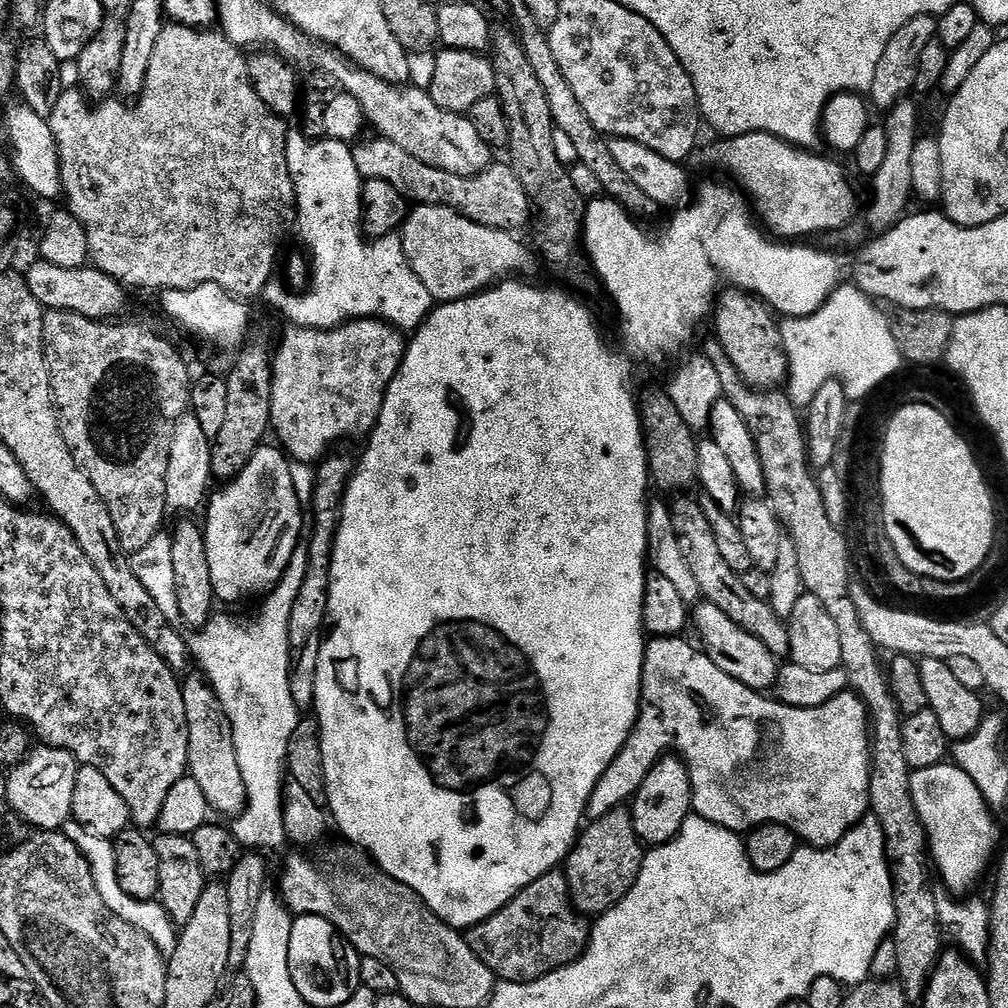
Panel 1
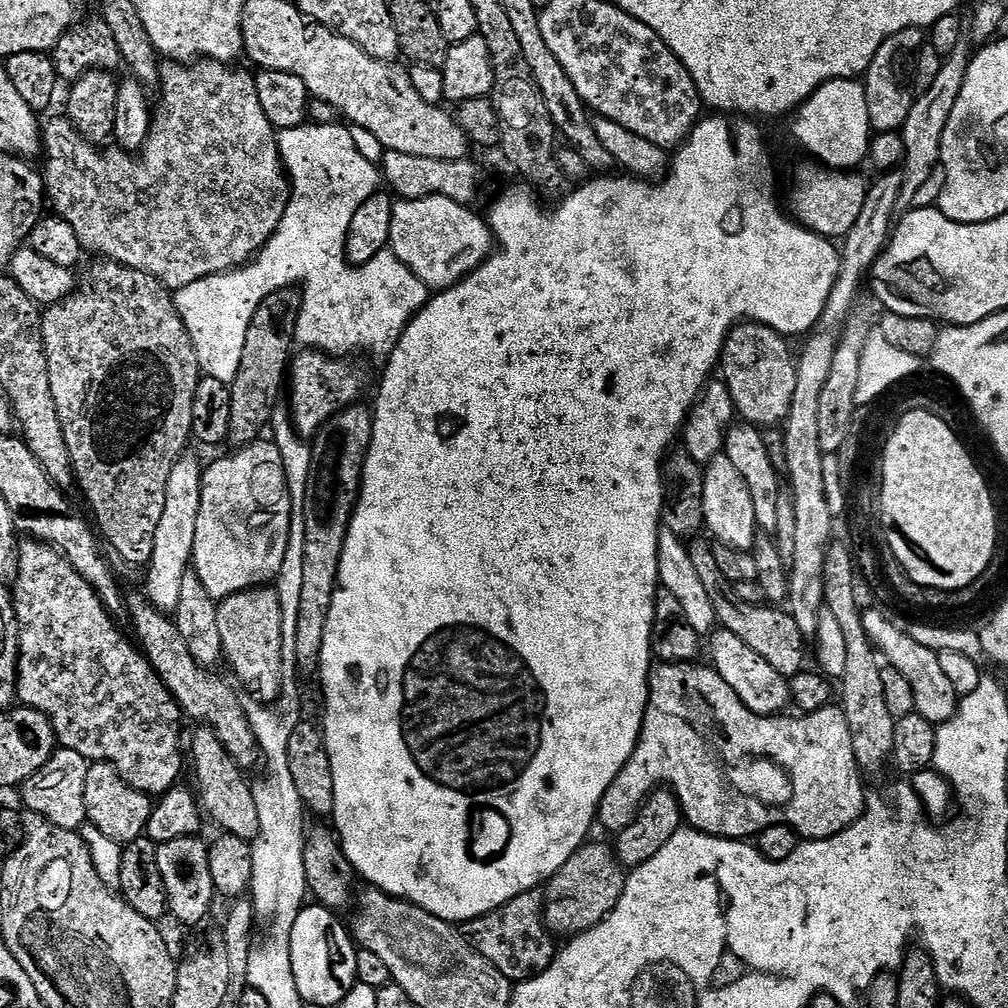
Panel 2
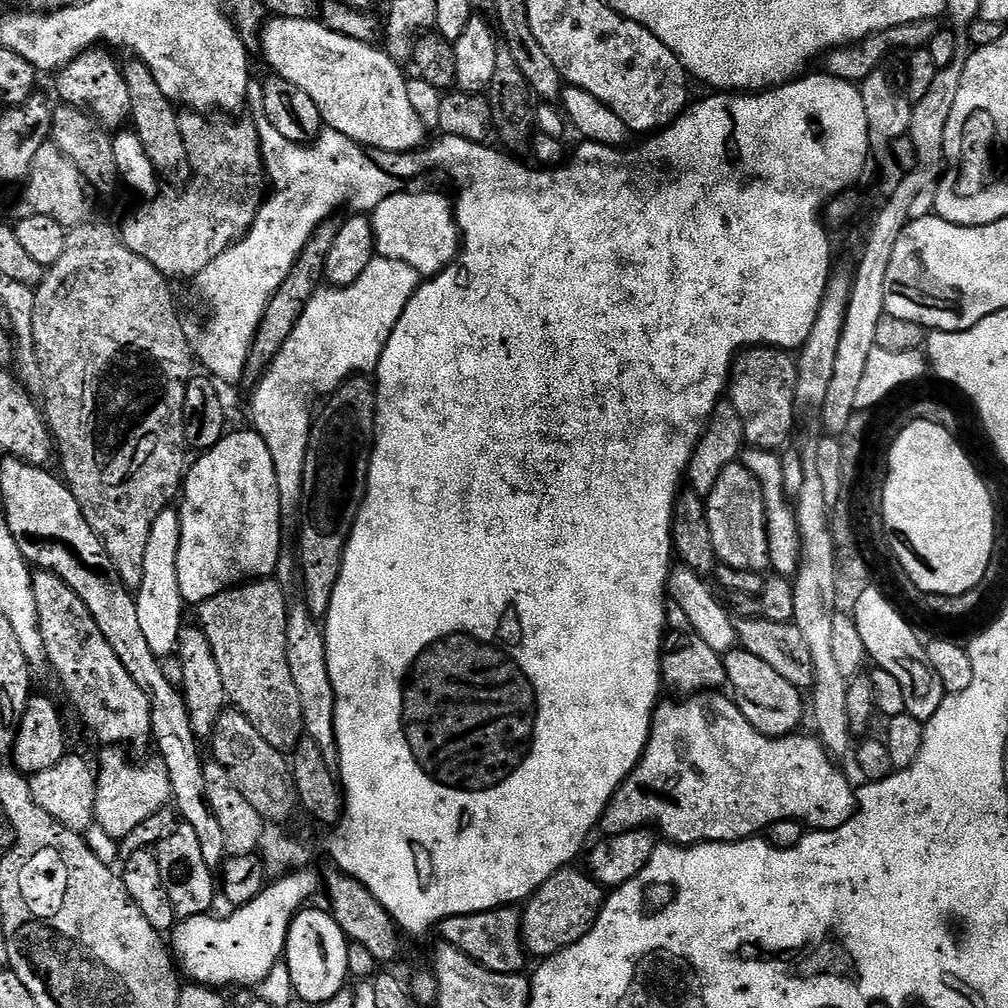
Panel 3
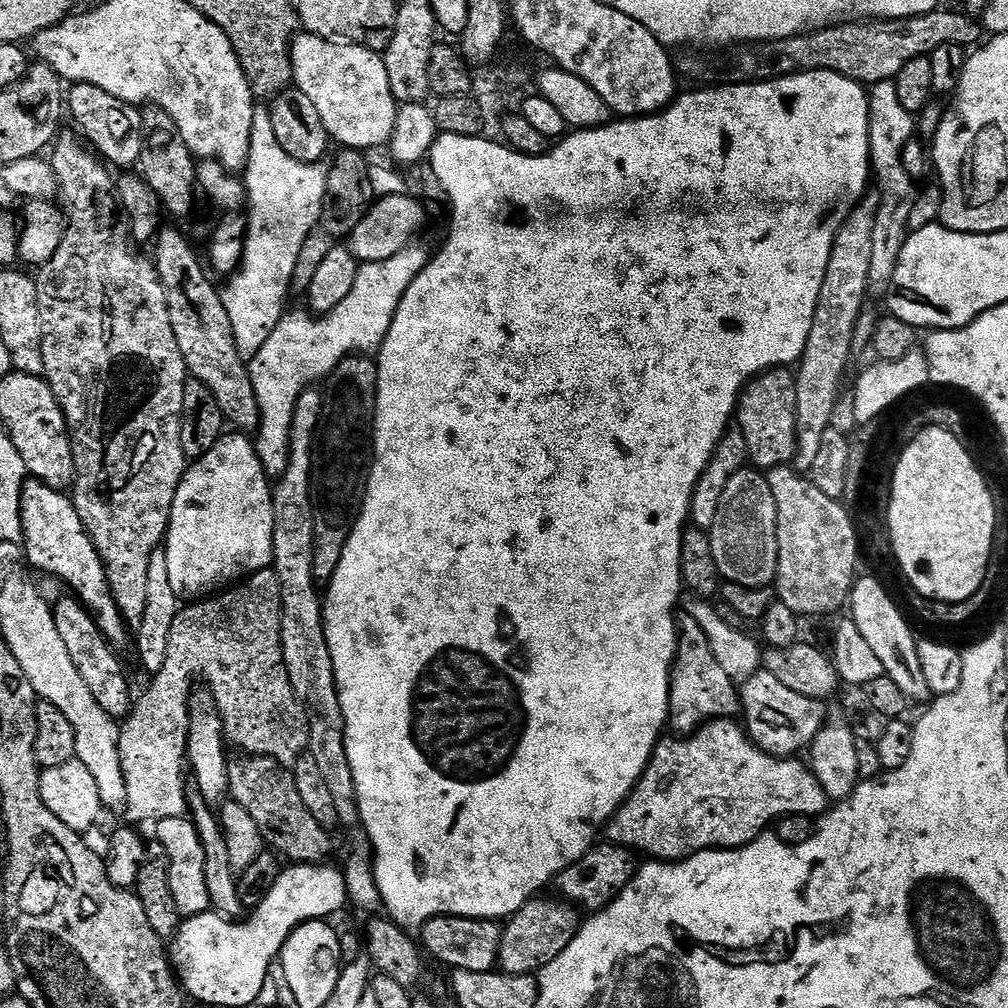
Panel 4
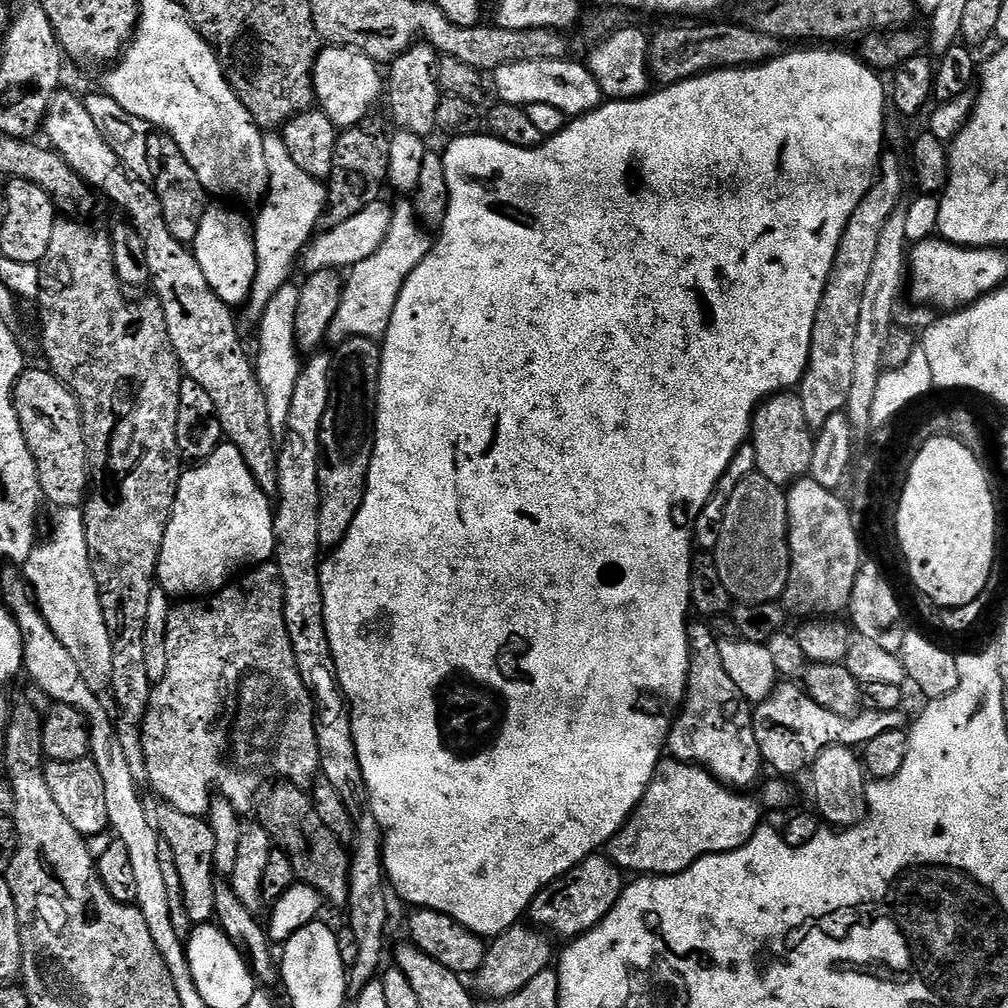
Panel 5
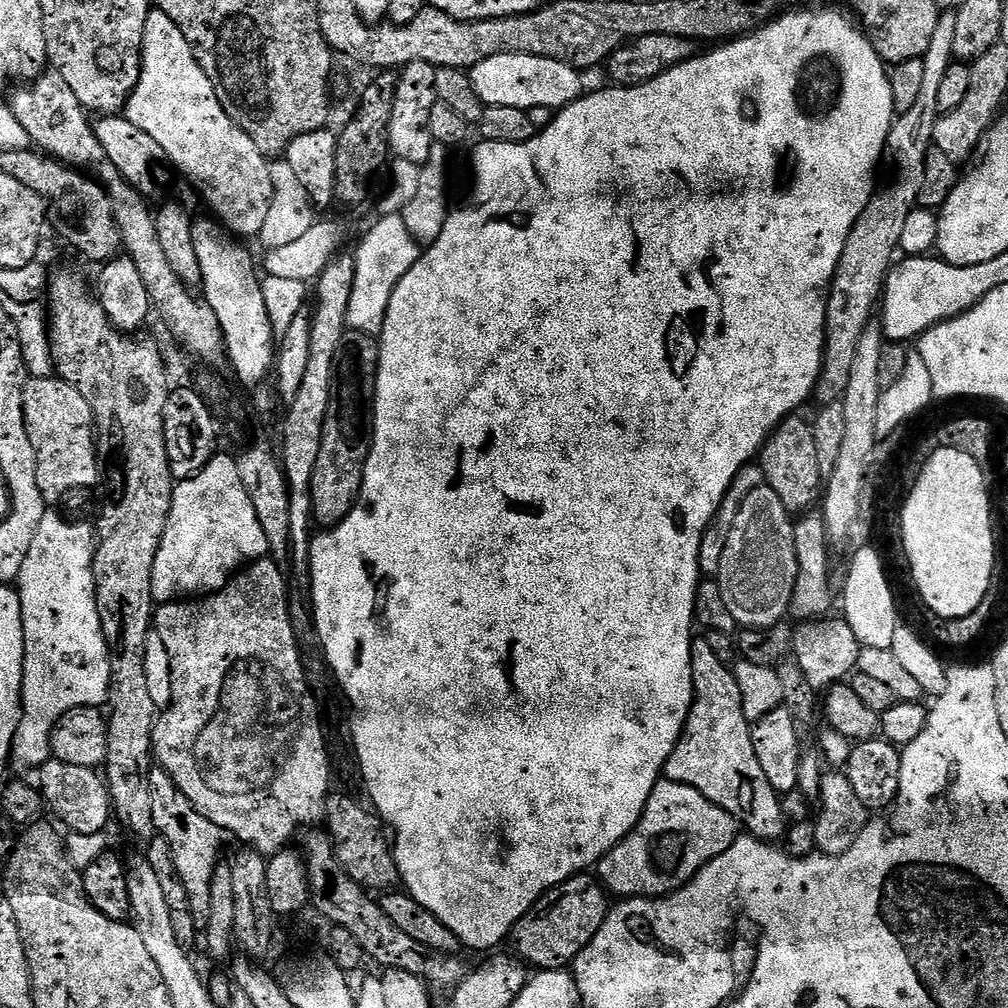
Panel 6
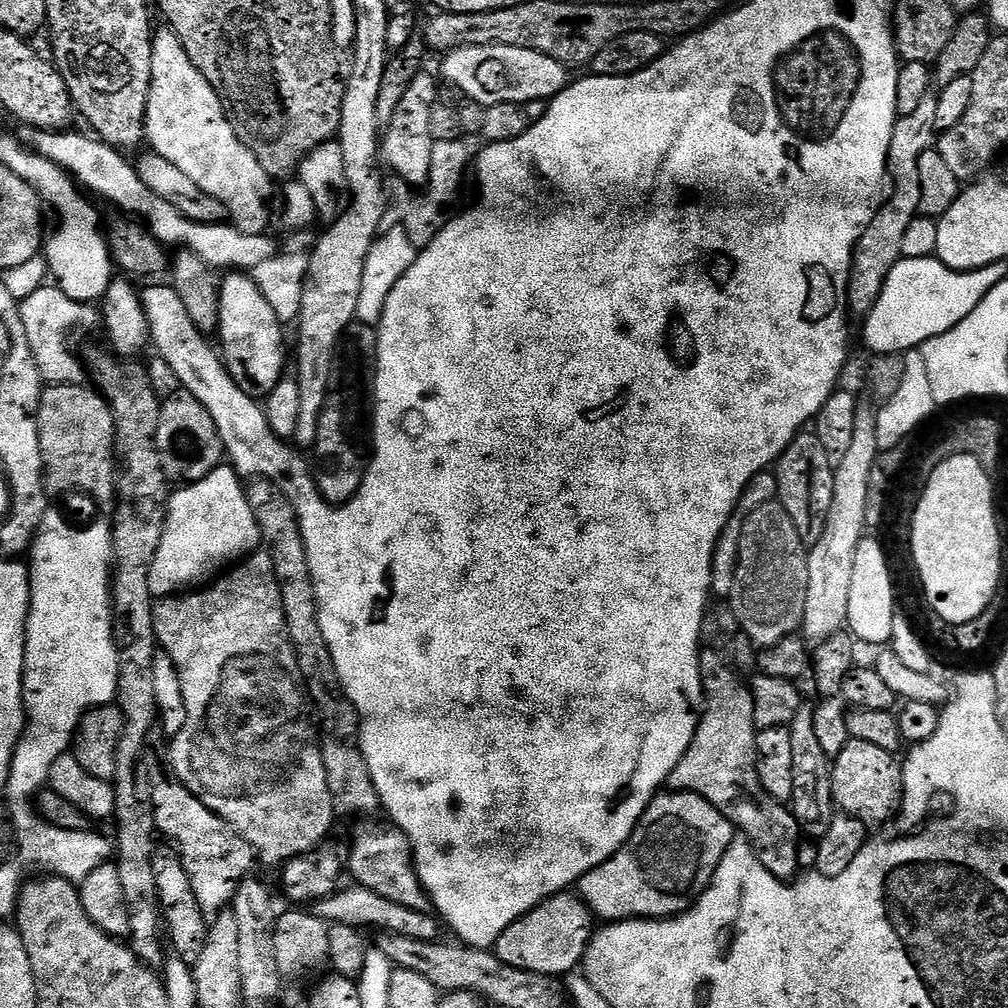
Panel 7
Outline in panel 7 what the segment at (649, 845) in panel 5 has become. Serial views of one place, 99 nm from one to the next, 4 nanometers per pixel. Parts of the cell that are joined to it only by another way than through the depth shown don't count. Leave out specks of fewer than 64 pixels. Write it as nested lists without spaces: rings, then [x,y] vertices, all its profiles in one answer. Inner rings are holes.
[[[671,790],[661,791],[650,803],[644,812],[644,817],[632,832],[632,837],[624,843],[623,848],[612,857],[608,863],[598,866],[594,870],[590,870],[578,882],[578,892],[582,897],[588,909],[592,912],[593,917],[604,919],[604,922],[615,922],[617,920],[626,920],[629,918],[671,918],[680,915],[681,912],[687,912],[693,903],[700,899],[700,896],[707,890],[711,884],[714,874],[718,870],[718,866],[722,862],[722,858],[726,854],[726,850],[732,844],[734,839],[734,829],[732,823],[723,816],[717,808],[710,802],[706,802],[706,798],[702,798],[693,792],[674,792]]]

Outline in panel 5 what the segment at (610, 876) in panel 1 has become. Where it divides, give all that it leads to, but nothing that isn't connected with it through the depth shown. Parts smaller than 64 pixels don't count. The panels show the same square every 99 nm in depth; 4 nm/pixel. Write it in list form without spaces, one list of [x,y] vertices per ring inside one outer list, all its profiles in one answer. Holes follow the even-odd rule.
[[[517,922],[495,937],[487,945],[482,966],[474,973],[477,988],[475,991],[485,992],[488,1000],[501,1000],[513,996],[518,990],[534,982],[538,974],[549,971],[553,967],[554,952],[552,956],[551,944],[553,941],[543,931],[532,926],[523,928],[522,925],[523,923]]]

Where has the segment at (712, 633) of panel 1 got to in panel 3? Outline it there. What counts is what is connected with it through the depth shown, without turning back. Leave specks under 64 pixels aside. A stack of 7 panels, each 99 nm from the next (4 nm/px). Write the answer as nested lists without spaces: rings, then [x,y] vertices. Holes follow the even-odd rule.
[[[739,646],[732,651],[725,653],[724,669],[728,675],[727,687],[730,689],[730,695],[736,701],[738,710],[762,734],[771,736],[791,736],[797,731],[800,719],[806,716],[806,700],[802,697],[801,689],[796,688],[782,674],[776,673],[762,658],[754,658],[745,648]]]

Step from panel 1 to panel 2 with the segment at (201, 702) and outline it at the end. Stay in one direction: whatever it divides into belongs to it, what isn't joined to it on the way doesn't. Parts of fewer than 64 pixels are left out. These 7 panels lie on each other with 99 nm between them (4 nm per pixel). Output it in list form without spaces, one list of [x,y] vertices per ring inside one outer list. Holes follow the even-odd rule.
[[[207,726],[195,729],[192,736],[192,768],[196,771],[194,791],[200,801],[200,807],[207,819],[220,827],[221,833],[237,836],[246,841],[253,841],[258,834],[258,806],[254,802],[252,784],[244,781],[245,773],[230,754],[218,742],[218,734]]]

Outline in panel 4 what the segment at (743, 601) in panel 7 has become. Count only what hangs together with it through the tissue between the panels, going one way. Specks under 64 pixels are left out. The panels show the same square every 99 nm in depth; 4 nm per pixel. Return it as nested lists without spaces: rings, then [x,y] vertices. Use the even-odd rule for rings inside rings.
[[[745,466],[726,482],[726,491],[722,493],[722,502],[718,502],[718,514],[714,514],[714,526],[710,530],[714,546],[714,562],[718,562],[721,577],[727,583],[746,588],[768,590],[776,583],[778,570],[778,506],[774,506],[774,493],[763,471]]]

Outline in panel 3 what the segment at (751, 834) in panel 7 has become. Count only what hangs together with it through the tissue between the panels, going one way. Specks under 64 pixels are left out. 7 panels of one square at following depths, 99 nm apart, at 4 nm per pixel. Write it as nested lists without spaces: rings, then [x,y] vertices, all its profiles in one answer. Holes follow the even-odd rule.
[[[669,603],[664,610],[666,631],[664,642],[660,646],[660,674],[662,684],[680,698],[697,695],[701,692],[720,690],[727,685],[728,675],[724,669],[724,657],[713,650],[694,630],[690,618],[682,610],[682,606]]]

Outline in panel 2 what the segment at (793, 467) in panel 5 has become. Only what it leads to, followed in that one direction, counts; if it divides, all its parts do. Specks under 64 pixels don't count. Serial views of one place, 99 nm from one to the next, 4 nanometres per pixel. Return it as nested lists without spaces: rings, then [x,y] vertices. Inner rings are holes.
[[[745,322],[730,330],[720,351],[719,371],[724,385],[730,390],[730,398],[736,407],[736,415],[743,423],[754,424],[761,430],[772,430],[783,425],[790,414],[790,402],[794,402],[794,385],[798,382],[797,357],[789,341],[765,324]]]

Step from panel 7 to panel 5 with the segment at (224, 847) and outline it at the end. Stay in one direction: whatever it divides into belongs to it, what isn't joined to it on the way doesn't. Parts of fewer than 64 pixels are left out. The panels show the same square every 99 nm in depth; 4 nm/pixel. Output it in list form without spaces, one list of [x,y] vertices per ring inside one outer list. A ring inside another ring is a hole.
[[[163,802],[155,803],[147,805],[148,825],[156,831],[156,835],[161,840],[168,843],[170,850],[174,854],[174,866],[178,866],[178,882],[182,886],[182,898],[186,906],[188,923],[192,926],[209,923],[216,914],[214,910],[214,894],[218,887],[218,877],[214,866],[214,834],[212,833],[212,828],[207,819],[182,814],[182,810],[174,810],[169,804]]]

